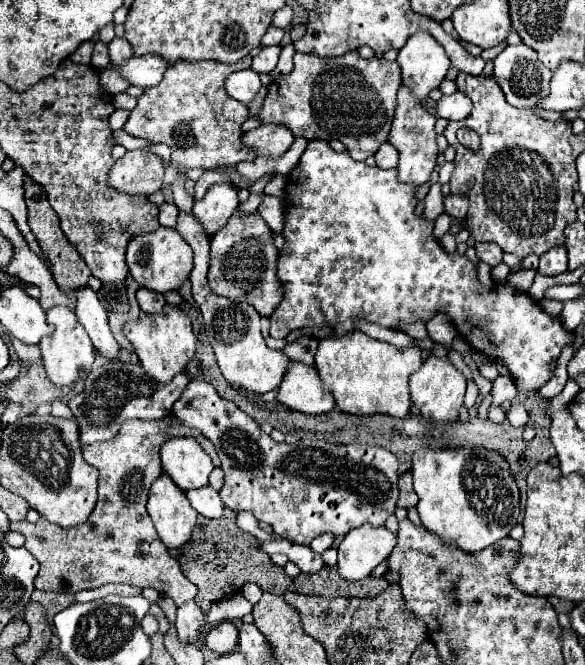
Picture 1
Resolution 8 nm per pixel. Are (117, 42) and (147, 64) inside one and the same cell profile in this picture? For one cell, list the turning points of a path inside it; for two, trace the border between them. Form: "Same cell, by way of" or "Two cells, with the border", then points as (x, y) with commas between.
Two cells, with the border (110, 62), (112, 62), (114, 65), (121, 65), (124, 64), (130, 57), (133, 56)

